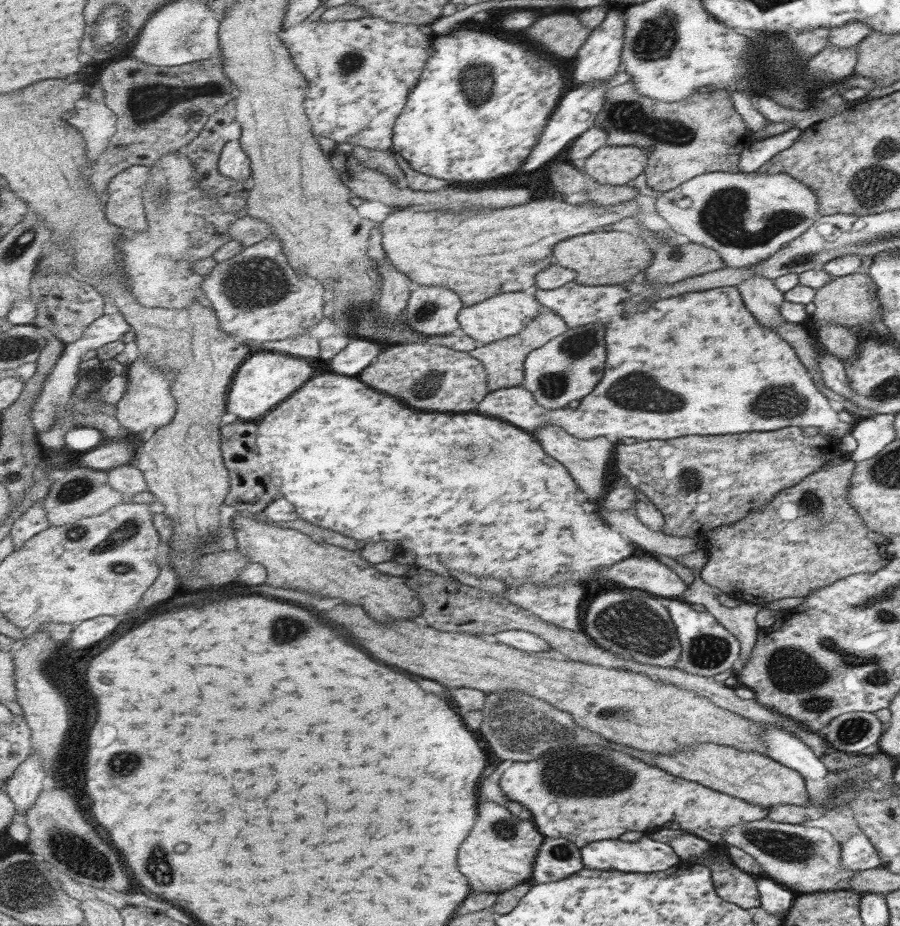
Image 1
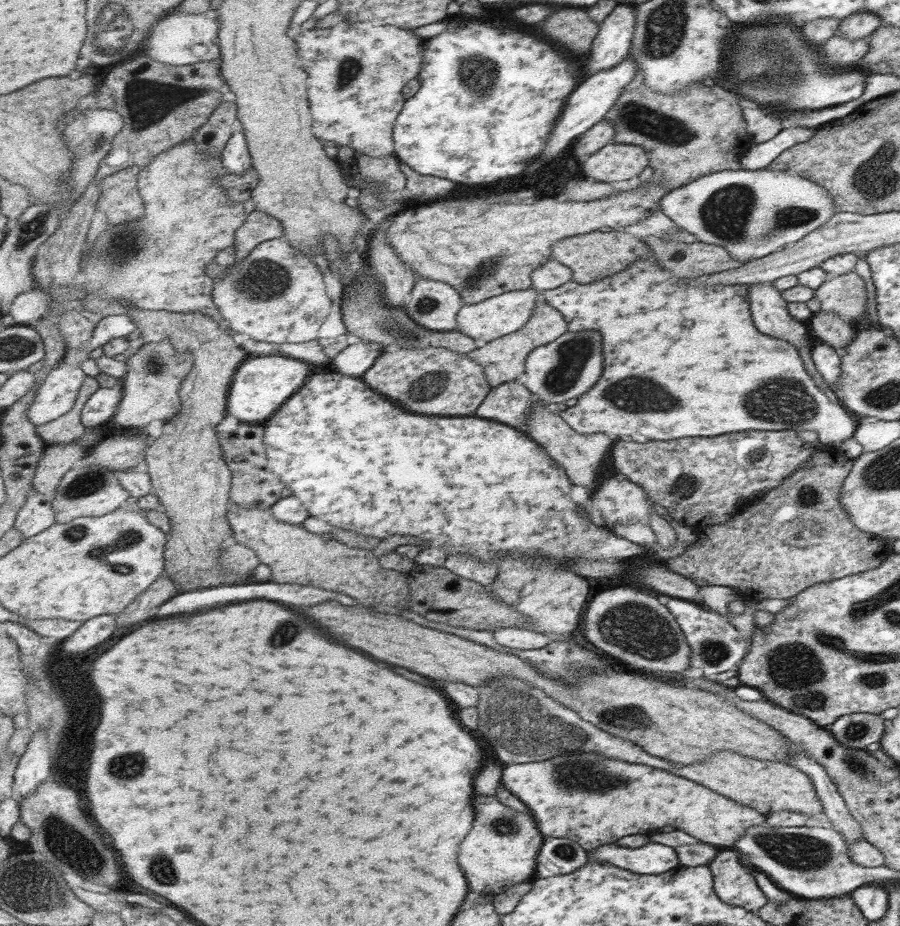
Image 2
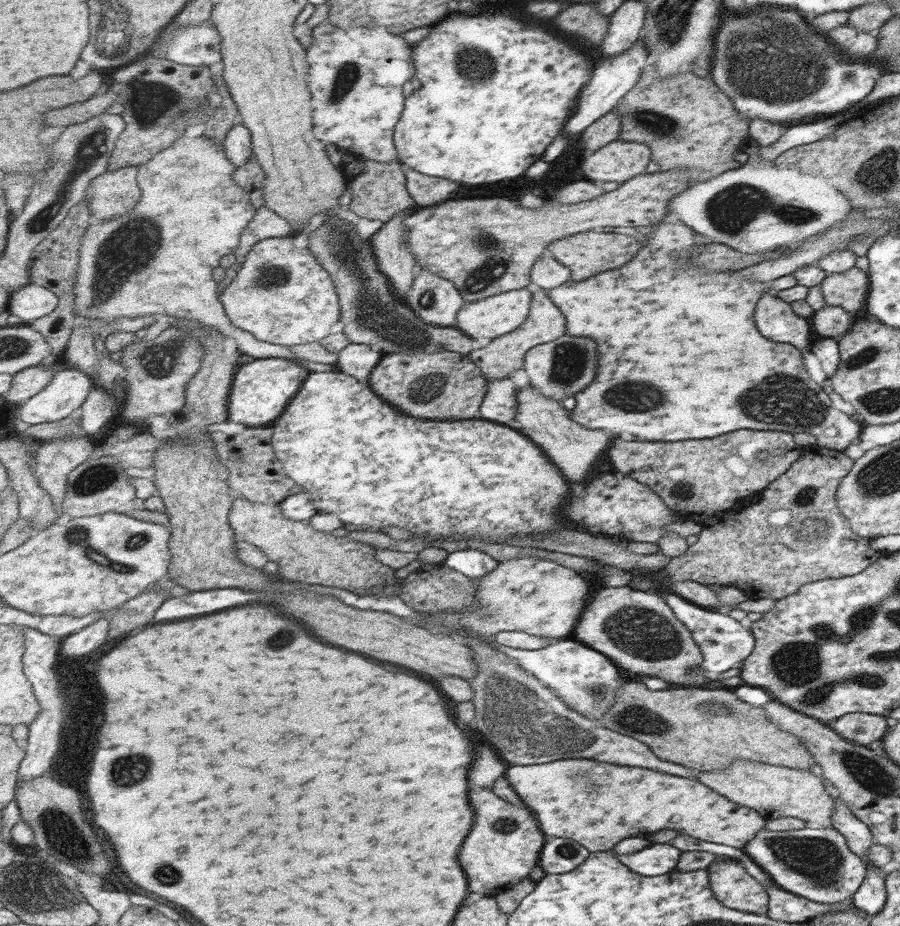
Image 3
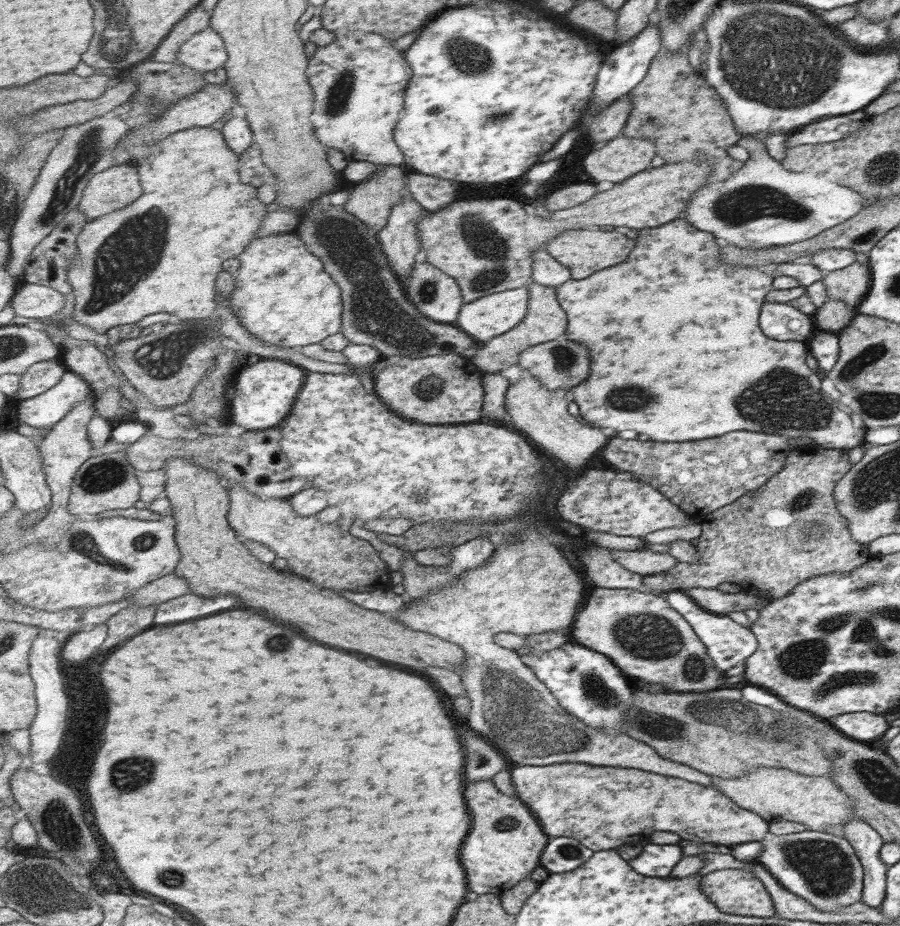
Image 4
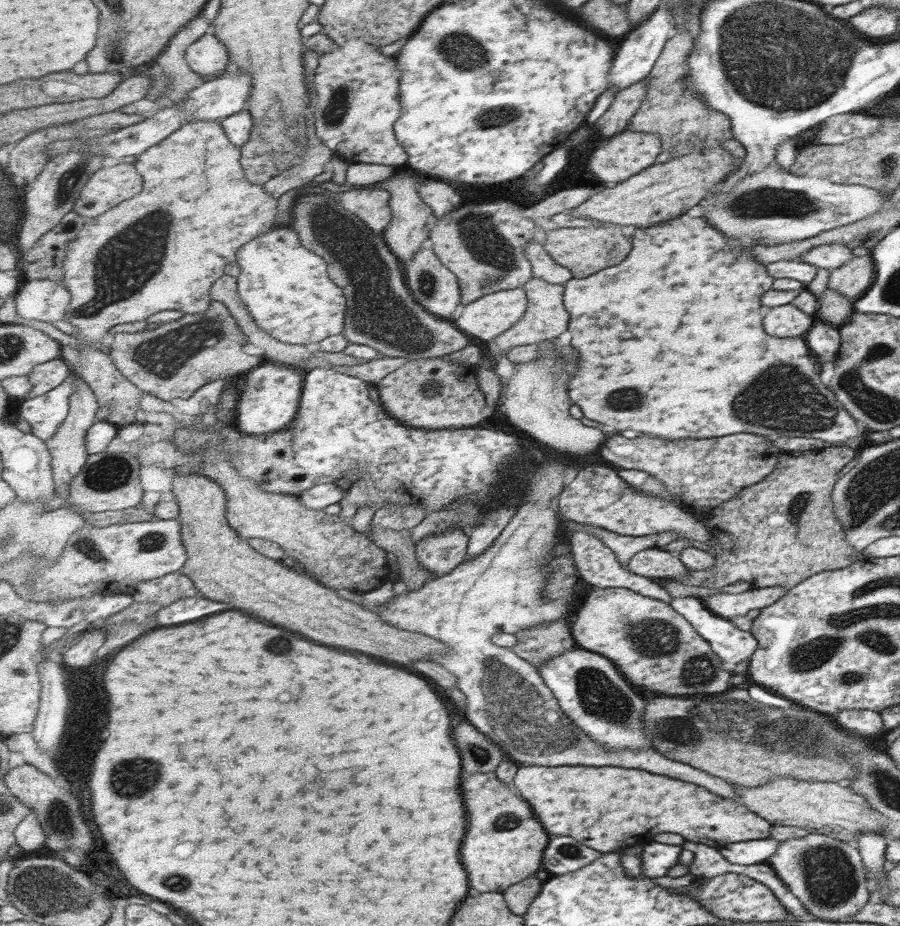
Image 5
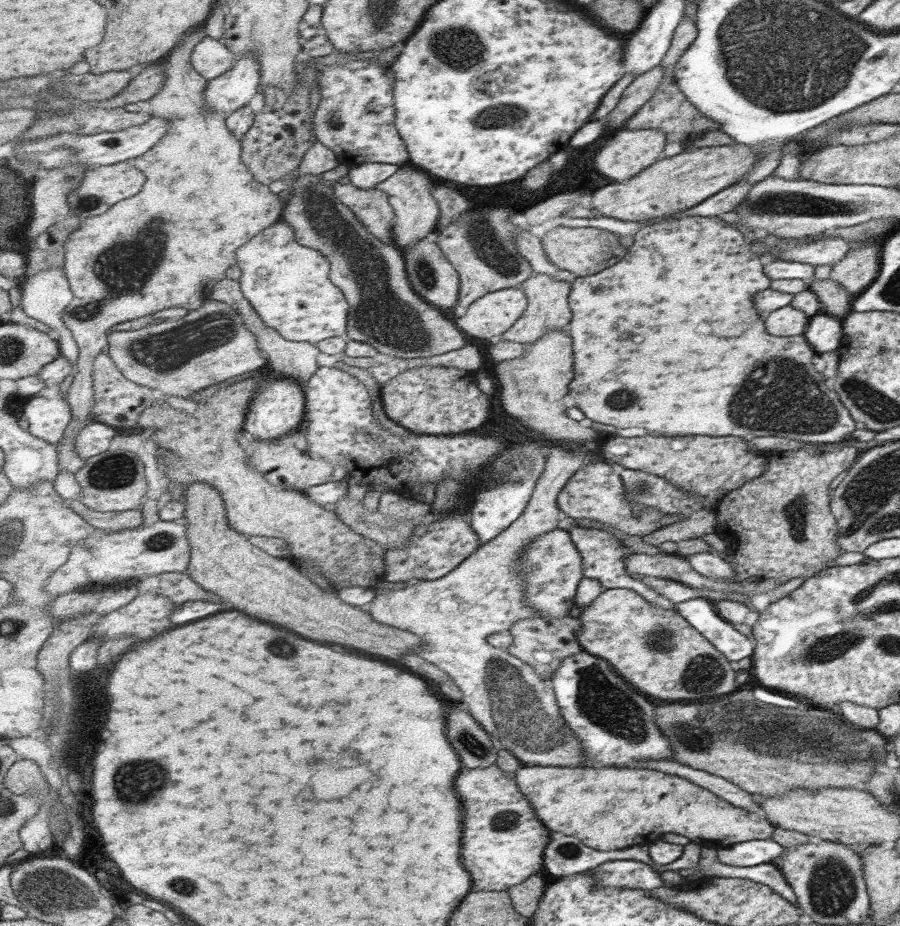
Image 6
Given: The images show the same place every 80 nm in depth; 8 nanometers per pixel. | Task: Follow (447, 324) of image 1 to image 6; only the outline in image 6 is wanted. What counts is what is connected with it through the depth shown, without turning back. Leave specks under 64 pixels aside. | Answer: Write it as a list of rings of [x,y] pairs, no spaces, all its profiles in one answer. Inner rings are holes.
[[[427,238],[414,242],[405,252],[407,257],[407,270],[411,275],[411,284],[414,289],[429,303],[442,311],[451,312],[453,306],[458,304],[461,292],[461,276],[458,269],[451,264],[447,255],[440,247],[438,240]]]

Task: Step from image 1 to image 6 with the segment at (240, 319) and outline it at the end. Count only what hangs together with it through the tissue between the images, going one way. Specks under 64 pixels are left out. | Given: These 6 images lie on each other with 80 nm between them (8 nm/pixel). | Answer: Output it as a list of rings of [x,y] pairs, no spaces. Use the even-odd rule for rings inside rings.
[[[284,220],[272,224],[251,239],[247,246],[238,248],[238,266],[242,275],[239,279],[244,295],[251,301],[259,316],[286,339],[301,342],[321,342],[333,336],[346,336],[350,320],[350,304],[331,277],[332,264],[319,249],[298,243],[294,228]]]

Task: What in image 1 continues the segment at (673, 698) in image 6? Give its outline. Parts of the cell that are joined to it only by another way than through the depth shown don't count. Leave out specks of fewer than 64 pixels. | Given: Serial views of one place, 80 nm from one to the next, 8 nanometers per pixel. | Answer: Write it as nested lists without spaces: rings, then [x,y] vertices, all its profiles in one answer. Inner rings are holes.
[[[621,588],[621,590],[609,590],[596,595],[583,616],[582,632],[591,638],[597,646],[622,656],[625,660],[634,660],[641,664],[653,666],[675,667],[680,660],[680,646],[673,621],[670,619],[669,610],[660,605],[656,596],[641,590]]]

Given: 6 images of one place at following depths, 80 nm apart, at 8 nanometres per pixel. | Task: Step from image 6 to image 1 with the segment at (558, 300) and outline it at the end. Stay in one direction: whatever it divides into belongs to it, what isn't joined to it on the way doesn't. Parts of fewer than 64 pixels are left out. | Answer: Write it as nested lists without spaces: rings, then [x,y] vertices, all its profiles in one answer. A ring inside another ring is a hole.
[[[542,306],[539,312],[527,323],[527,326],[515,334],[492,343],[484,344],[481,348],[471,351],[470,354],[475,359],[483,361],[488,372],[488,384],[491,391],[500,388],[511,388],[520,385],[525,378],[523,360],[525,356],[530,355],[534,348],[542,347],[543,344],[549,343],[551,339],[562,335],[568,328],[565,321],[551,309]]]

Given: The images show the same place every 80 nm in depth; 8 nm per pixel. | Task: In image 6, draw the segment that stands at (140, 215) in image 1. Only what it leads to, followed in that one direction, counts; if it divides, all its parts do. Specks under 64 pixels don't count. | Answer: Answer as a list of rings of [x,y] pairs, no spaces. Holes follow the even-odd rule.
[[[131,161],[91,168],[86,172],[83,182],[68,194],[71,214],[83,220],[104,214],[110,206],[139,194],[143,184],[145,184],[145,174],[139,168],[135,168]]]

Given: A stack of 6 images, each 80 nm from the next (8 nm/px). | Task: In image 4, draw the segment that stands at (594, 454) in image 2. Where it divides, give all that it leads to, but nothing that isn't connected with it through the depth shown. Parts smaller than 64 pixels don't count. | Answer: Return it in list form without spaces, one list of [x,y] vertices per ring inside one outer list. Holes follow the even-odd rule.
[[[521,369],[517,382],[509,387],[506,410],[510,424],[519,428],[529,440],[533,440],[539,450],[555,456],[561,464],[572,470],[571,476],[575,476],[586,468],[585,464],[589,458],[593,458],[593,452],[605,447],[607,436],[603,434],[602,428],[583,425],[577,422],[575,417],[570,416],[567,413],[567,401],[563,398],[564,394],[563,389],[547,389],[529,370]]]

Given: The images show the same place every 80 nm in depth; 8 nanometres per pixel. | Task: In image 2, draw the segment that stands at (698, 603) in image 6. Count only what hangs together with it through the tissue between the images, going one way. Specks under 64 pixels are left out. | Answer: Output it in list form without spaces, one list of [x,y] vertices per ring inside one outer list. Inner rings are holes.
[[[668,597],[665,604],[673,614],[674,621],[685,634],[687,644],[690,645],[690,666],[683,674],[691,678],[712,679],[719,672],[737,670],[748,651],[749,640],[739,634],[739,631],[727,622],[725,616],[719,616],[713,611],[702,610],[699,604],[675,597]]]

